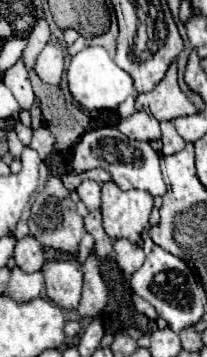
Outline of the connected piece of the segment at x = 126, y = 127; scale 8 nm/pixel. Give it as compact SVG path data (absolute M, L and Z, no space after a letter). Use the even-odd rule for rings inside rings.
M135 112L133 116L125 118L119 122L119 130L129 136L131 140L159 140L161 138L161 130L159 130L159 122L149 116L147 112Z

